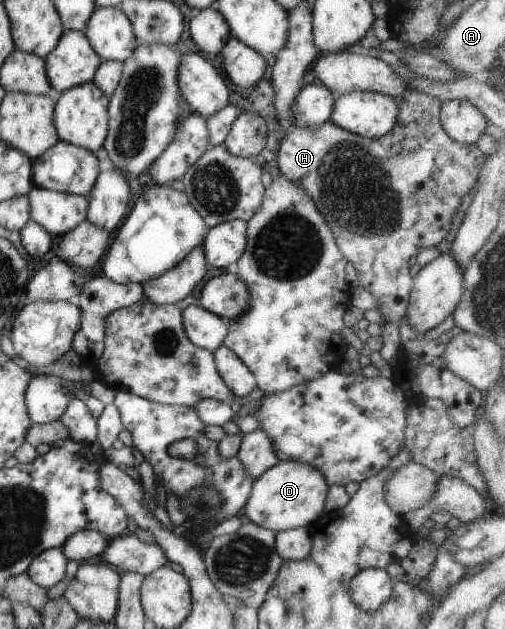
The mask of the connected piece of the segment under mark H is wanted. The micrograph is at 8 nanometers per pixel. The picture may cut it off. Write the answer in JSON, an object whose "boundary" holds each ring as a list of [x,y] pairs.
{"boundary":[[[410,89],[402,90],[394,99],[399,107],[396,123],[393,128],[390,128],[390,131],[387,131],[384,135],[378,136],[376,139],[363,138],[361,135],[350,133],[349,131],[343,130],[341,127],[335,126],[330,121],[323,123],[321,126],[317,126],[317,128],[313,130],[308,130],[305,127],[291,127],[281,140],[278,154],[275,158],[281,175],[288,181],[294,182],[300,186],[306,192],[306,195],[314,202],[318,213],[330,228],[343,258],[356,270],[358,285],[370,293],[370,295],[373,295],[374,299],[379,301],[375,308],[380,312],[380,315],[385,321],[380,326],[380,337],[382,338],[383,344],[379,349],[379,354],[386,362],[396,356],[399,349],[398,347],[400,347],[398,326],[402,316],[405,315],[406,304],[413,280],[409,271],[409,259],[412,255],[416,256],[416,254],[424,248],[438,245],[440,240],[447,235],[448,230],[451,228],[450,219],[452,219],[453,214],[458,208],[460,199],[462,199],[462,196],[479,178],[481,165],[486,159],[486,155],[476,148],[476,144],[461,144],[446,135],[439,120],[439,109],[441,106],[441,101],[439,99]]]}

